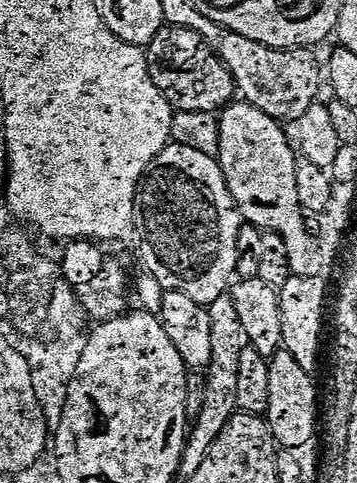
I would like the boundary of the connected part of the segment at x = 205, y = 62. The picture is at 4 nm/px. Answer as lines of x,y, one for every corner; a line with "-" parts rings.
180,45
178,49
168,48
166,55
160,61
160,65
153,66
152,78
154,83
165,94
168,102
172,107
180,113
196,113
196,114
215,114
221,112
222,109
229,106
237,98
237,91
233,75
225,67
223,61
217,54
196,53
197,51
189,51
186,47

